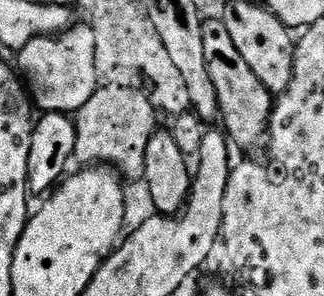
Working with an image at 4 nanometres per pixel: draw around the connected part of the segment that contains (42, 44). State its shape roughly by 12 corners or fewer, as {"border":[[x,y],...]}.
{"border":[[89,23],[17,53],[35,107],[75,114],[100,87]]}

